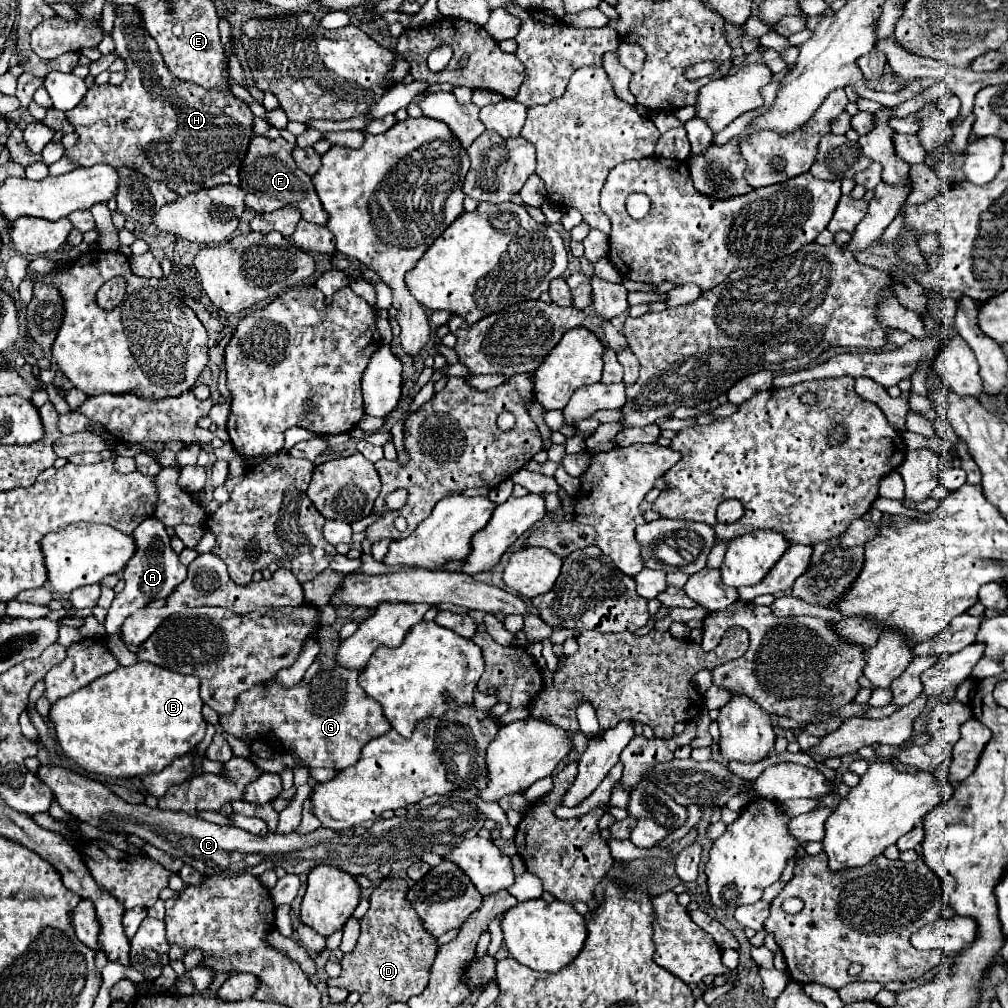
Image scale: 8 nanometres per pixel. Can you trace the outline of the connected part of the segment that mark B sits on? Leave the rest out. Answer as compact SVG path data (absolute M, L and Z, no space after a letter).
M153 663L117 667L85 689L59 699L51 707L51 721L63 755L87 773L103 777L141 777L157 773L173 759L189 753L205 735L199 679Z

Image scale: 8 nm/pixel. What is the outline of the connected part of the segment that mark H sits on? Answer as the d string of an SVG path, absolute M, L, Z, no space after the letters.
M115 5L113 41L119 59L125 61L125 81L119 87L93 83L83 101L67 111L79 141L65 155L81 167L97 163L129 167L163 181L181 197L215 185L239 185L241 161L253 137L255 115L249 105L233 93L209 93L173 77L161 61L157 43L145 33L135 5Z

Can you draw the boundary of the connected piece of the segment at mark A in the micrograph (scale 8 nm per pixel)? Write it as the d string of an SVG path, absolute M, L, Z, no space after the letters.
M155 517L145 519L133 533L133 539L137 541L137 551L133 555L133 559L129 561L129 565L125 567L125 589L121 593L115 595L113 605L107 613L107 621L105 621L105 629L107 633L117 633L123 625L123 621L135 613L137 609L147 607L151 601L157 599L167 599L171 595L171 591L185 581L187 577L187 569L181 565L177 553L171 549L171 539L165 531L165 525L161 521L157 521Z

